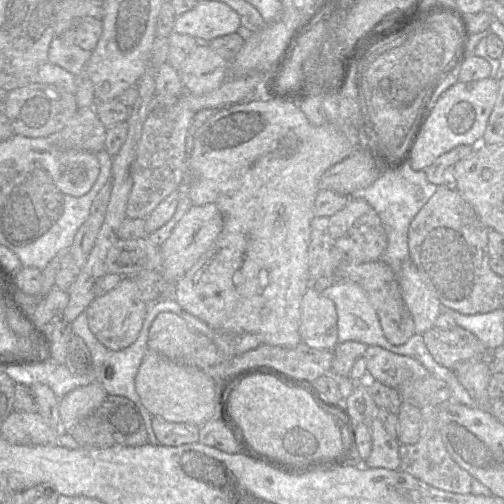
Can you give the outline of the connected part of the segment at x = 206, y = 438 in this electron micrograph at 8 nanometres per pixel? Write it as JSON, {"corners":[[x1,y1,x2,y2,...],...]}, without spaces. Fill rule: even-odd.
{"corners":[[225,415,211,419,200,427,199,442,227,454,238,453,250,457,250,450,236,424]]}

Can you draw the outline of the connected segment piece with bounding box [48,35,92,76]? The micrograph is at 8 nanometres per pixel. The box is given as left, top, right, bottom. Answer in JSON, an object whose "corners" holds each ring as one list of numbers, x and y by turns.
{"corners":[[54,35,48,51,48,62,76,76,86,66,91,53,92,51,84,50,76,44,66,46,59,37]]}

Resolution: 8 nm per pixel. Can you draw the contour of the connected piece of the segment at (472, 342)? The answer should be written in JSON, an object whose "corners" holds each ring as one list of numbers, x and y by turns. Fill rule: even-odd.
{"corners":[[455,326,452,329,432,327,422,333,423,341,433,359,453,369,463,361,482,360,491,364,491,351,473,333]]}

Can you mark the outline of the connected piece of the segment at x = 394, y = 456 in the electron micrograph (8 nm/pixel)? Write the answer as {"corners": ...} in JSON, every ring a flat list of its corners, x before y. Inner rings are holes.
{"corners":[[376,416,368,425,372,437,372,451,365,460,365,465,368,468,400,469,398,440,388,434,383,423]]}

